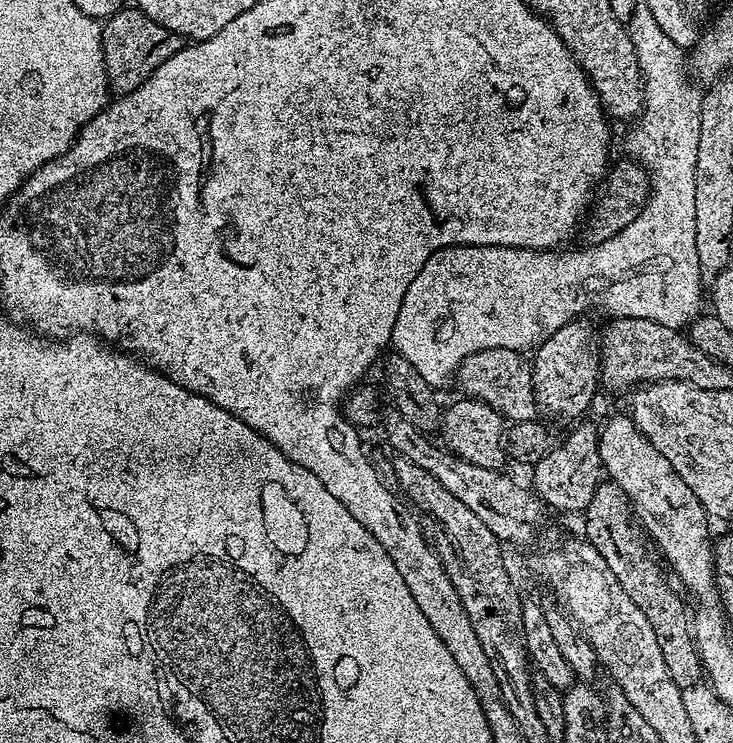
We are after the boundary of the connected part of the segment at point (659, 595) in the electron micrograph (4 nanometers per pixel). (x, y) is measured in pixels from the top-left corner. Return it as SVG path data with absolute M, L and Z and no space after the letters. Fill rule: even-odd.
M601 482L594 490L594 498L590 498L590 506L584 509L582 519L585 532L583 535L587 543L592 544L598 554L602 554L606 566L610 566L614 578L618 578L622 590L626 590L626 595L633 600L634 606L642 610L646 622L650 622L650 627L658 637L658 646L662 649L666 674L674 678L681 690L701 683L702 665L700 656L696 653L696 641L692 638L689 609L684 609L684 604L680 601L681 593L676 593L668 585L667 578L660 573L661 565L652 561L645 533L624 491L611 482Z

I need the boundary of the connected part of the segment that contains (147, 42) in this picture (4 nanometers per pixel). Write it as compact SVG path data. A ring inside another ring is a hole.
M125 6L116 12L113 16L107 17L102 24L102 50L104 51L104 69L108 75L108 87L113 93L123 94L138 90L142 82L146 82L166 62L166 58L174 58L178 50L184 48L186 41L184 37L166 30L166 26L158 26L154 18L150 18L145 12L141 12L135 6Z

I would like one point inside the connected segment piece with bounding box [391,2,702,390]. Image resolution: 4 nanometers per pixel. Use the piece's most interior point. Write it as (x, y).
(468, 298)

